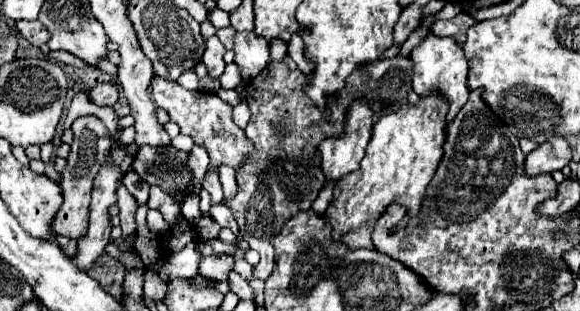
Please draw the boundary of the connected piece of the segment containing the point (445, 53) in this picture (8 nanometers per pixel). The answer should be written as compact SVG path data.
M428 31L428 35L420 41L420 45L412 49L410 59L412 59L412 89L418 95L428 95L432 89L438 89L442 95L446 95L450 101L450 111L448 111L448 123L450 123L470 95L470 89L466 85L468 61L464 57L464 51L452 37L436 37Z

